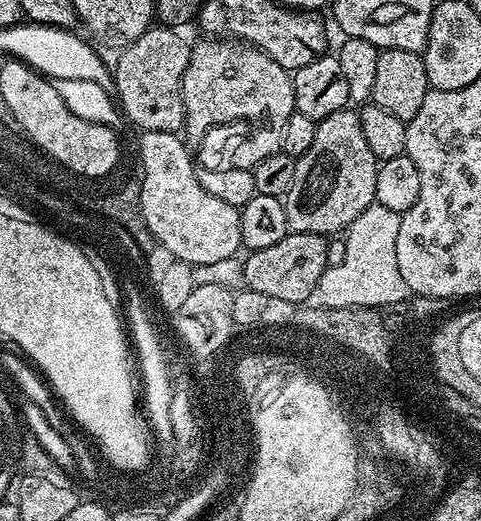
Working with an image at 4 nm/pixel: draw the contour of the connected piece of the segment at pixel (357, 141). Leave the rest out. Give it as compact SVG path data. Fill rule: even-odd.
M352 108L340 109L335 115L327 115L327 119L317 122L315 139L303 156L297 158L295 167L295 183L291 183L291 191L283 199L285 214L290 230L295 233L319 233L337 235L348 230L354 219L368 205L374 204L375 179L377 178L377 156L367 147L367 138L363 135L360 116L352 113Z

